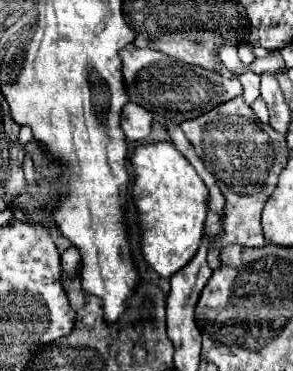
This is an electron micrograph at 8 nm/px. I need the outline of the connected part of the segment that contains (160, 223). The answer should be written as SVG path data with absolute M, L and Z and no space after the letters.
M167 141L139 143L131 153L131 165L135 171L133 201L143 259L161 277L171 277L197 253L203 237L209 191L191 163Z

